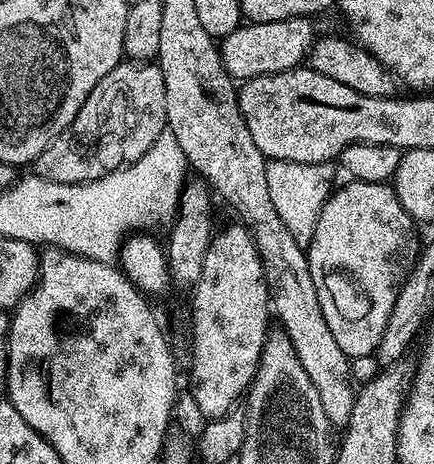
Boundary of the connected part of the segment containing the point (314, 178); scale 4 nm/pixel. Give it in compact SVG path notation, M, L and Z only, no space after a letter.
M269 160L266 161L265 167L267 168L267 188L271 191L271 201L275 203L275 212L279 212L279 220L283 220L284 226L289 229L292 238L295 239L295 244L309 247L315 236L315 224L319 224L319 212L335 189L334 163L299 164L295 160Z

